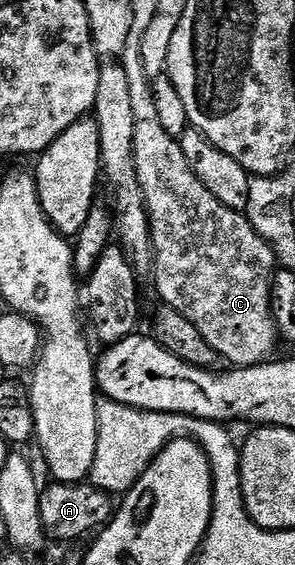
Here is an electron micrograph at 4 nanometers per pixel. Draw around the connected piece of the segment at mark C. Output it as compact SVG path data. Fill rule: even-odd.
M126 62L124 64L125 70L127 71L127 83L128 83L128 91L129 97L131 97L131 105L133 107L133 161L136 163L136 177L139 179L139 183L141 184L141 190L143 191L143 195L145 196L145 208L149 210L149 231L153 235L153 256L151 258L152 268L157 268L157 293L162 297L164 304L168 306L168 308L173 309L177 312L181 317L184 317L185 320L189 321L192 325L196 327L199 331L199 335L203 335L203 339L213 348L214 354L218 358L226 357L230 362L228 363L233 367L240 367L242 369L246 369L247 367L251 367L252 365L264 365L266 361L270 360L274 356L273 348L276 347L277 341L279 342L279 334L277 331L277 324L273 322L273 275L275 270L278 268L279 262L277 262L277 257L273 252L275 252L274 246L268 245L266 241L264 241L261 236L255 231L255 227L249 221L248 216L244 212L238 211L236 209L228 209L223 203L219 203L219 199L215 199L215 195L211 195L211 191L207 191L207 187L203 184L195 174L193 174L193 169L189 166L189 160L187 159L187 155L181 149L181 143L178 138L172 137L168 135L168 133L164 130L163 125L159 122L158 112L155 111L154 107L154 97L153 97L153 89L151 79L146 75L145 69L141 63L135 63L135 65L130 62Z

